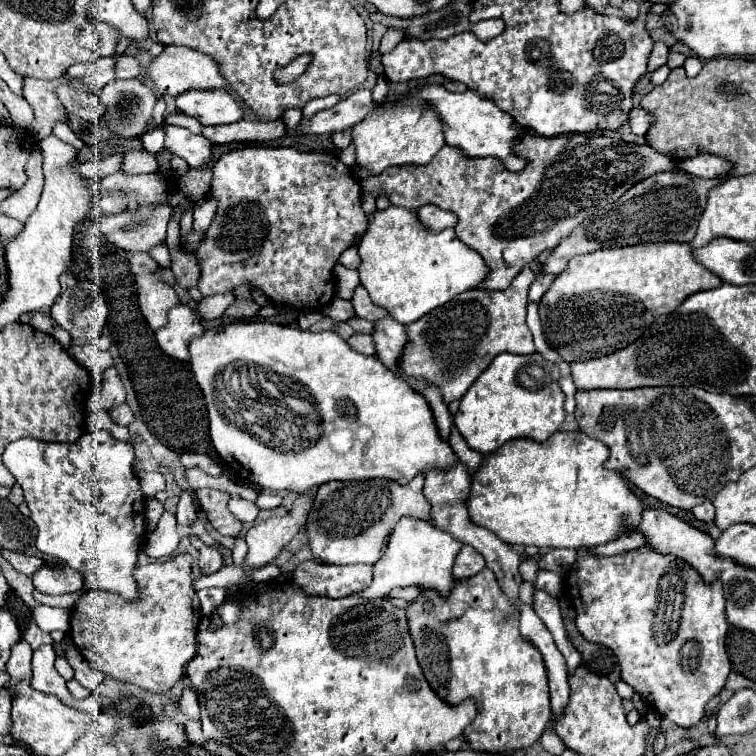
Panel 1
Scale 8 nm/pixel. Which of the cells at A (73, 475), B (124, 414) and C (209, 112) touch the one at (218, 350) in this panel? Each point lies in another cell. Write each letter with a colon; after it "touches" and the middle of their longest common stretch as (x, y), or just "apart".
A: apart
B: apart
C: apart

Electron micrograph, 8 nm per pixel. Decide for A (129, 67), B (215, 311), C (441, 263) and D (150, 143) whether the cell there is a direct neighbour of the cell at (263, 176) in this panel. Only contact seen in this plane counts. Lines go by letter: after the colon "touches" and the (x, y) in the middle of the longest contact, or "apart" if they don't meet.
A: apart
B: touches (219, 293)
C: touches (364, 234)
D: apart

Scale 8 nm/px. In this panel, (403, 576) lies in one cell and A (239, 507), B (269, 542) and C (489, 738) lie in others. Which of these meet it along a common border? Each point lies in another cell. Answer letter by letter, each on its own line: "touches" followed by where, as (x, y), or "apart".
A: apart
B: apart
C: touches (437, 595)

